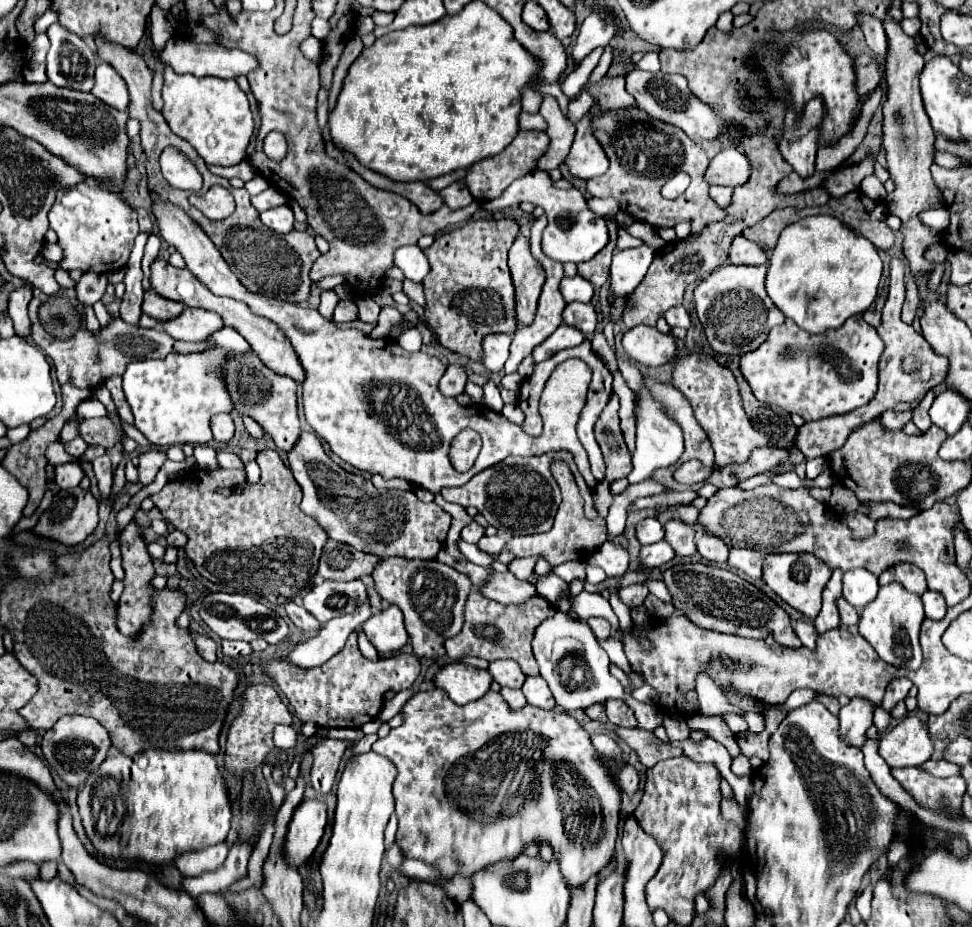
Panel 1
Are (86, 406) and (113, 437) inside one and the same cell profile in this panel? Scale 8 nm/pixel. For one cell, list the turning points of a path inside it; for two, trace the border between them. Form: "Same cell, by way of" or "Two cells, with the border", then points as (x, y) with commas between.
Two cells, with the border (79, 419), (83, 420), (108, 417)

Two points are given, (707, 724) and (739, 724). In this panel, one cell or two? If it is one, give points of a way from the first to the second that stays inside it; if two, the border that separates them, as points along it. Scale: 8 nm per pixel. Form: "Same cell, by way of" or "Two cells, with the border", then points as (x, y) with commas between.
Two cells, with the border (720, 716), (729, 726), (732, 733), (736, 736)

